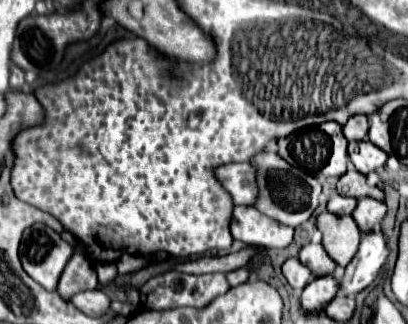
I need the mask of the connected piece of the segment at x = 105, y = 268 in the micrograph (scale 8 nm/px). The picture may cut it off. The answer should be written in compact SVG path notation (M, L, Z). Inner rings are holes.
M95 263L95 271L97 271L97 275L99 275L99 283L101 283L101 285L113 283L113 279L115 279L115 275L117 275L115 263Z

